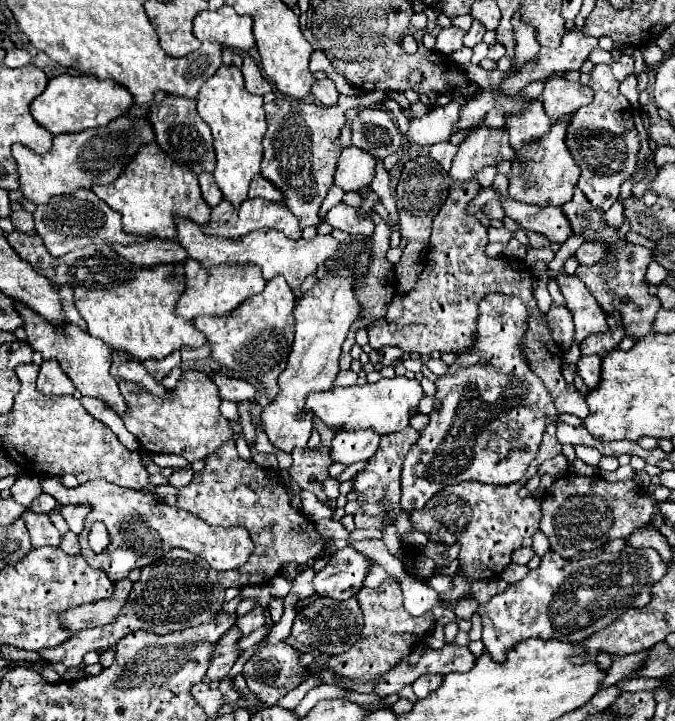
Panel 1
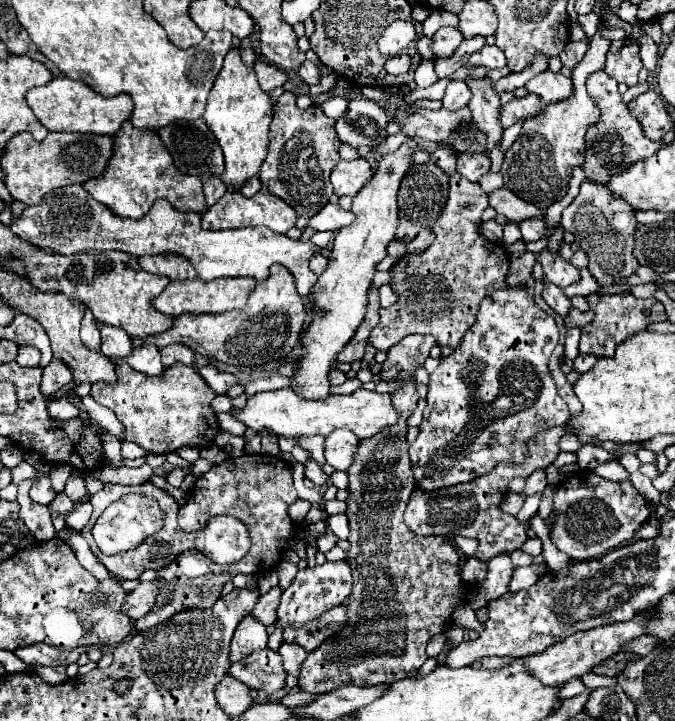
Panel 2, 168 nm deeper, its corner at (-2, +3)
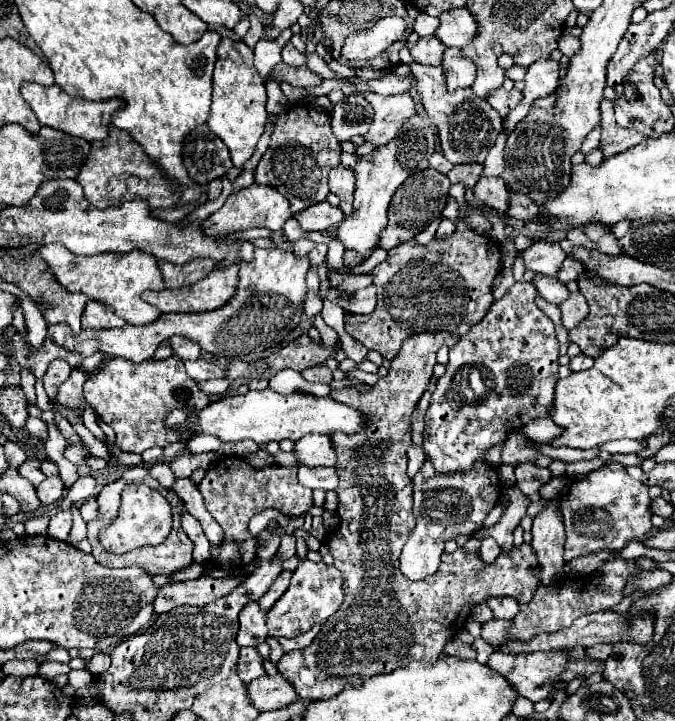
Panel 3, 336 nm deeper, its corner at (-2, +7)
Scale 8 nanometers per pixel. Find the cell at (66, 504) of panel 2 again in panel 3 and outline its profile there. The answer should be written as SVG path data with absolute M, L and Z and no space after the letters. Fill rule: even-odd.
M61 510L61 512L57 512L53 518L51 518L51 524L49 524L49 536L53 536L53 538L59 538L59 540L67 540L67 528L71 526L71 522L69 522L69 512L65 510ZM67 520L67 522L65 522ZM61 534L61 536L59 536Z

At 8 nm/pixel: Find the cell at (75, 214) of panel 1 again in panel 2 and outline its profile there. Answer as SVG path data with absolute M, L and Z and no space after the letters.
M79 184L63 186L49 192L41 204L27 206L17 220L11 222L11 232L37 248L49 248L59 254L77 254L85 250L119 250L133 256L155 254L181 254L197 270L201 280L251 276L263 280L269 276L271 264L283 264L297 280L297 292L307 298L317 282L317 276L309 270L309 258L319 254L319 248L307 240L291 240L285 234L275 234L269 228L241 228L241 230L203 230L201 214L179 212L167 200L155 200L151 210L139 218L119 218L107 212L103 204L95 202Z

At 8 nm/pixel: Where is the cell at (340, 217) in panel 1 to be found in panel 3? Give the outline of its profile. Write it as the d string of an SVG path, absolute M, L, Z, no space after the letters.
M325 200L325 202L313 204L311 208L295 214L295 218L303 226L303 230L309 230L309 232L319 230L319 232L323 232L323 230L329 230L329 228L337 226L345 218L345 214L343 214L343 210L339 206L331 206Z

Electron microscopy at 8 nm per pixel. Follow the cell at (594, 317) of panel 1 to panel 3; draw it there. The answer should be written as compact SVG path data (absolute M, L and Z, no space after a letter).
M535 240L529 248L523 250L523 260L527 270L547 274L547 276L555 276L565 258L567 254L561 250L559 244L543 242L543 240Z

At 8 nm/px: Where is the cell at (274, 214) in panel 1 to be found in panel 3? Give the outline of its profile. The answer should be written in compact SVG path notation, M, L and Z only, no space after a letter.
M251 184L247 188L235 190L233 194L229 194L229 198L225 200L225 204L211 214L205 222L203 222L203 230L205 232L243 232L243 228L271 228L271 230L281 230L285 220L291 218L291 204L289 200L277 192L271 186L261 186L261 184Z

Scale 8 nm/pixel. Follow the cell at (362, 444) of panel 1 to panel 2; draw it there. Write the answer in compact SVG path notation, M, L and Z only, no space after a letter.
M335 430L325 438L325 460L335 470L347 470L353 462L359 438L351 430Z

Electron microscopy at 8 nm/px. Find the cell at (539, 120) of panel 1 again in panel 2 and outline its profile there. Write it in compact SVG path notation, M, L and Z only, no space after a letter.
M527 94L523 98L513 98L511 102L503 104L501 112L499 112L499 120L501 120L503 128L509 128L517 120L531 118L539 112L541 112L541 100L535 94Z

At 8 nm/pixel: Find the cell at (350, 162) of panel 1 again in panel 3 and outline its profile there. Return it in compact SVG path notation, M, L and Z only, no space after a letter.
M337 166L333 168L333 172L329 172L329 188L333 194L337 194L341 200L353 202L353 192L355 192L355 172L345 168L345 166Z

